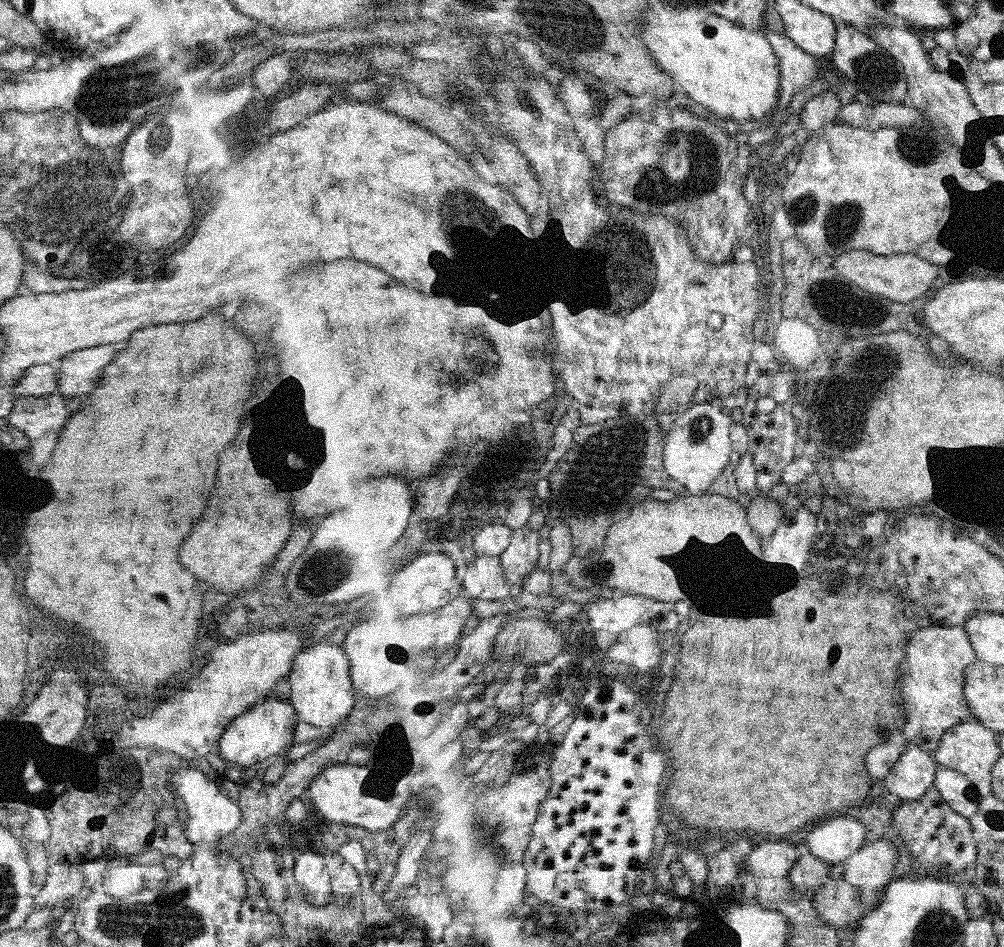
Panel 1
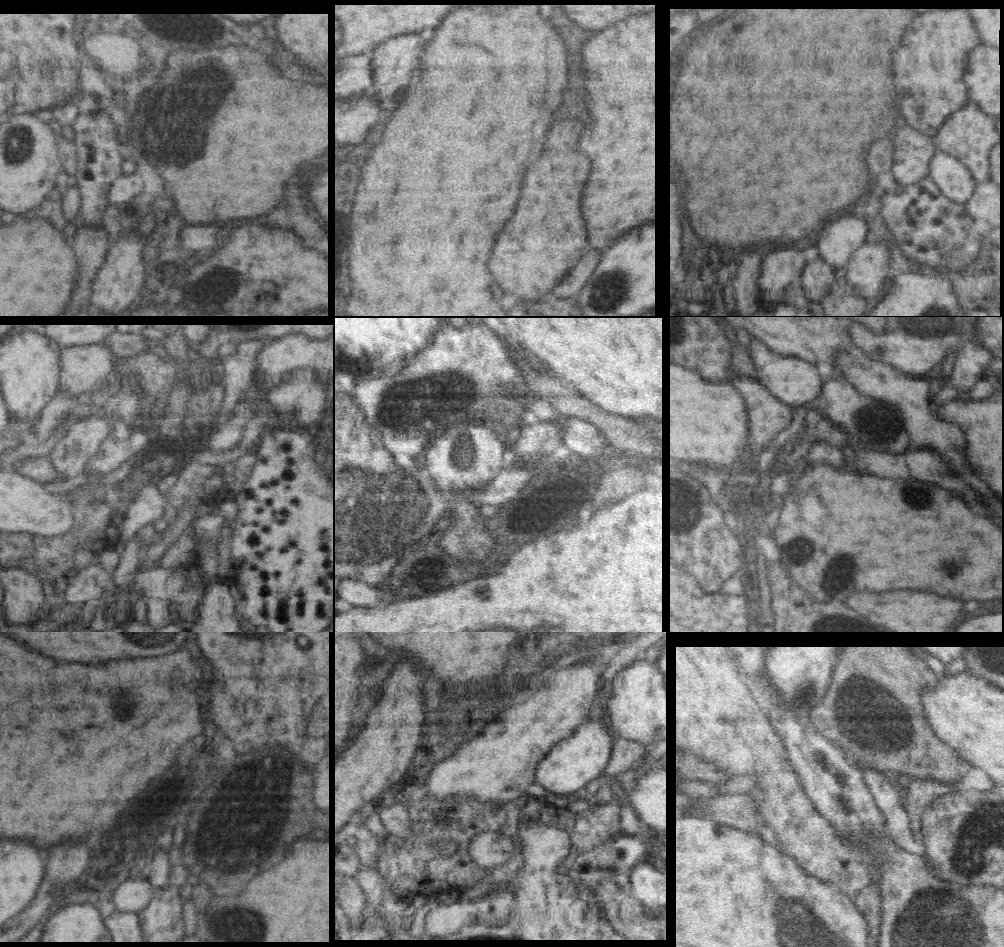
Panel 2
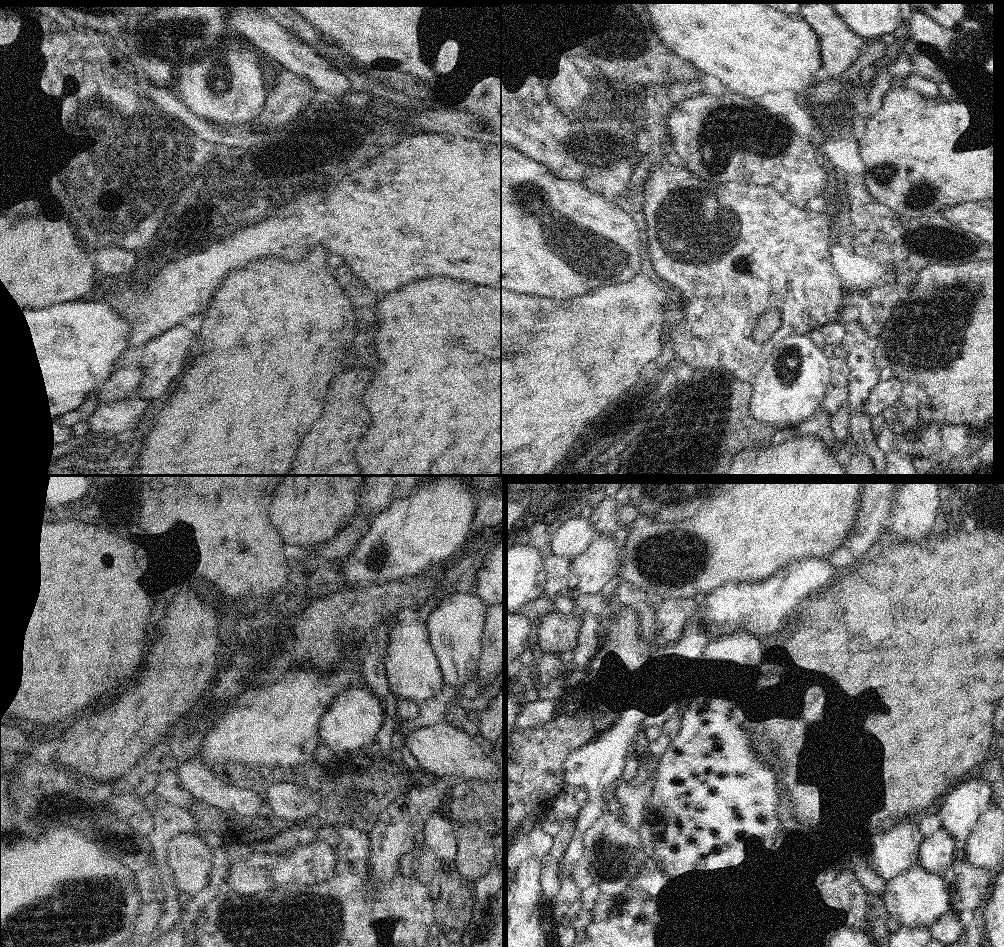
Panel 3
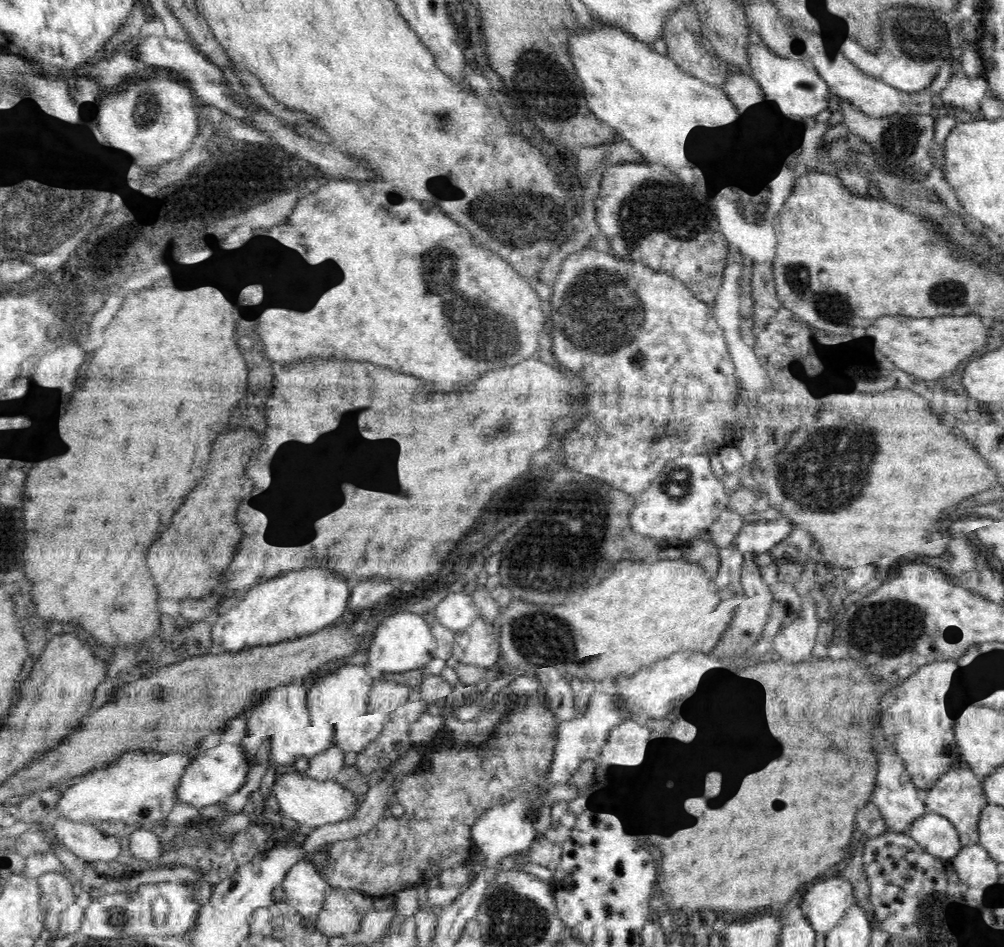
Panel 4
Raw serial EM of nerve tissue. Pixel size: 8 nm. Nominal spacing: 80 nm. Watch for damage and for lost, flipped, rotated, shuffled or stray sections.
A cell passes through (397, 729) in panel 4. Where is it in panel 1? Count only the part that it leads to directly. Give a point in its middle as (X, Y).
(443, 628)

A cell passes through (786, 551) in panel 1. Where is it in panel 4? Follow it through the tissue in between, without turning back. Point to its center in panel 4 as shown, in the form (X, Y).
(796, 641)

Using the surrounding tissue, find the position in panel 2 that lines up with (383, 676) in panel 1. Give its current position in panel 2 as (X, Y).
(31, 385)

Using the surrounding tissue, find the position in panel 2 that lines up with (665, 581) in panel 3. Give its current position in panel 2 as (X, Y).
(232, 332)

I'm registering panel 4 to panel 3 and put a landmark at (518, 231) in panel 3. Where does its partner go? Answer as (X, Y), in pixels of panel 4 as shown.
(416, 299)

